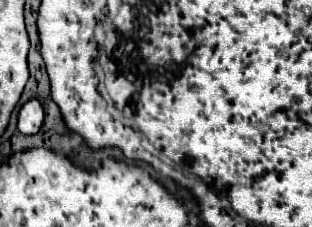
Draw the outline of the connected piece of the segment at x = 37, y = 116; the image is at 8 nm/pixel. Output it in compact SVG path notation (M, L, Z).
M28 100L26 104L22 104L20 114L18 114L18 130L22 134L36 134L42 126L44 120L44 108L38 100Z

